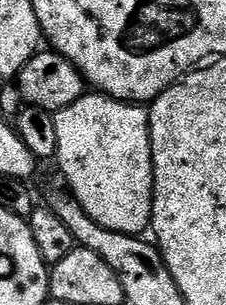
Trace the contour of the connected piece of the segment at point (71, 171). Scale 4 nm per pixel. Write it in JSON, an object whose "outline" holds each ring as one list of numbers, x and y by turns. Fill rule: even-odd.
{"outline":[[83,94,64,110,54,113,56,122,56,165,66,179,65,187,76,202,100,226,120,234,142,236,150,228,154,197,154,167,150,141,150,114,141,104,113,100,101,94]]}

